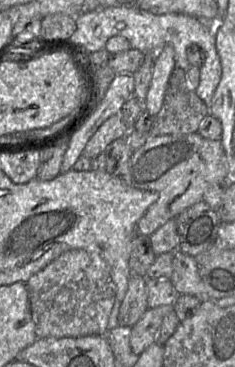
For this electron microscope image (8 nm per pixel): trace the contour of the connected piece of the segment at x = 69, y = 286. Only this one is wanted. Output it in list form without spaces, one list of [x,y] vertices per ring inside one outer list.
[[[69,250],[32,275],[25,283],[37,338],[107,335],[117,287],[102,256],[92,250]]]

